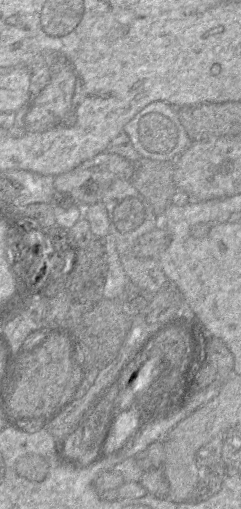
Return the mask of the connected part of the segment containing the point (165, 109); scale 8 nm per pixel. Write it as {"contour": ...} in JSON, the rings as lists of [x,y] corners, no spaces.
{"contour":[[[155,101],[139,111],[125,126],[136,151],[147,159],[174,162],[192,143],[180,123],[178,108],[164,101]]]}

